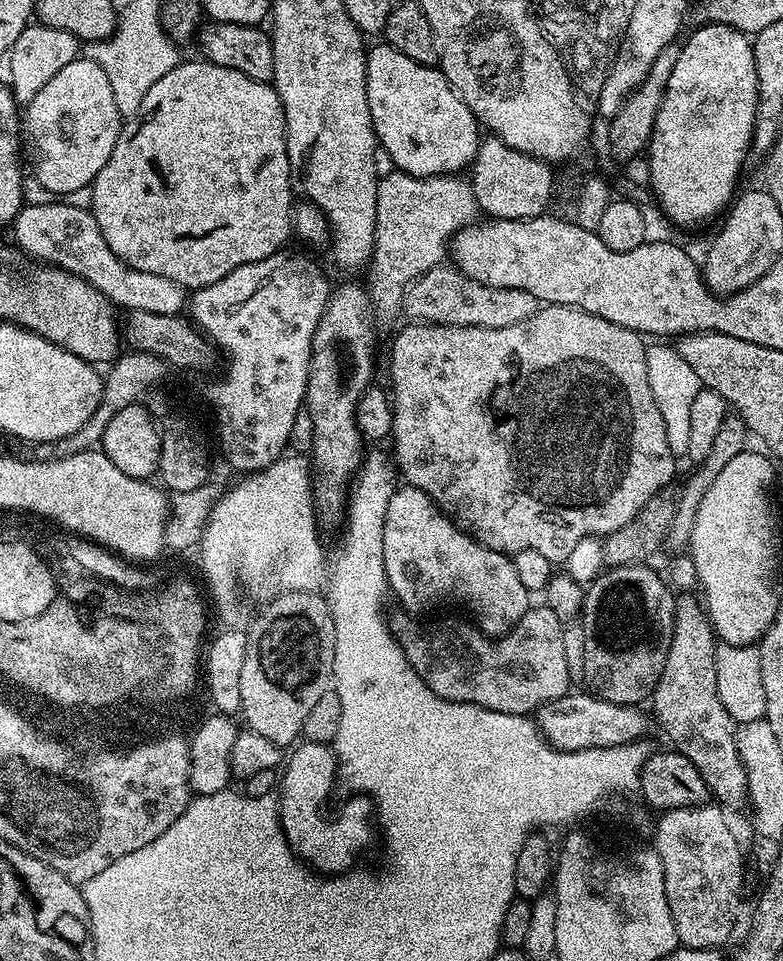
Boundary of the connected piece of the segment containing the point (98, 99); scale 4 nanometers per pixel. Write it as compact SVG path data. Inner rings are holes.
M77 58L48 80L21 117L21 139L39 184L50 192L70 194L89 187L110 158L122 127L122 117L114 100L106 72L93 60Z

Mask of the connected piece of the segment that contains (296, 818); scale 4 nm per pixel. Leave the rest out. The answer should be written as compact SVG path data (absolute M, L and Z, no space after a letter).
M301 743L292 757L287 757L278 780L280 825L292 851L305 864L320 874L339 874L349 871L356 855L372 840L374 809L371 800L353 795L328 820L324 803L338 780L338 769L333 749L328 744Z

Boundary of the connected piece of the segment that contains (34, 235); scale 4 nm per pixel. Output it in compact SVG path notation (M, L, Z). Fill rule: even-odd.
M28 202L16 215L15 228L15 243L21 253L29 252L33 261L43 262L82 278L111 300L117 309L178 316L189 303L189 293L178 282L170 282L170 278L162 278L158 274L134 270L125 260L118 259L114 250L110 250L106 238L102 238L102 230L87 207Z

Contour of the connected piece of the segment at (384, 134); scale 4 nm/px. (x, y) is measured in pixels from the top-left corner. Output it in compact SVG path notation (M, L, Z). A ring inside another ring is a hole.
M386 42L367 49L366 94L379 144L386 146L397 169L411 176L460 174L478 155L482 129L466 102L449 85L439 67L419 64Z

